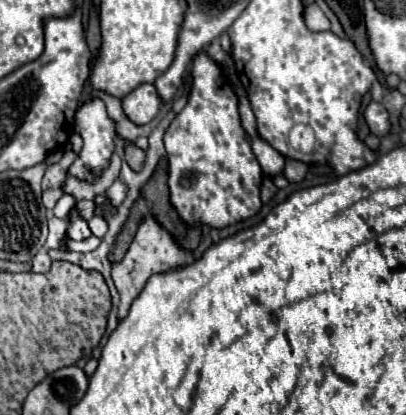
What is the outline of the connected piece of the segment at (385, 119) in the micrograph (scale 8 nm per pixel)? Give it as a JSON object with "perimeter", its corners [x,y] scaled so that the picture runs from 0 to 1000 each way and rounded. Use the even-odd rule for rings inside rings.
{"perimeter":[[[914,243],[899,267],[894,267],[894,282],[914,311],[914,320],[924,325],[948,325],[958,320],[958,272],[948,267],[948,258],[929,243]]]}

